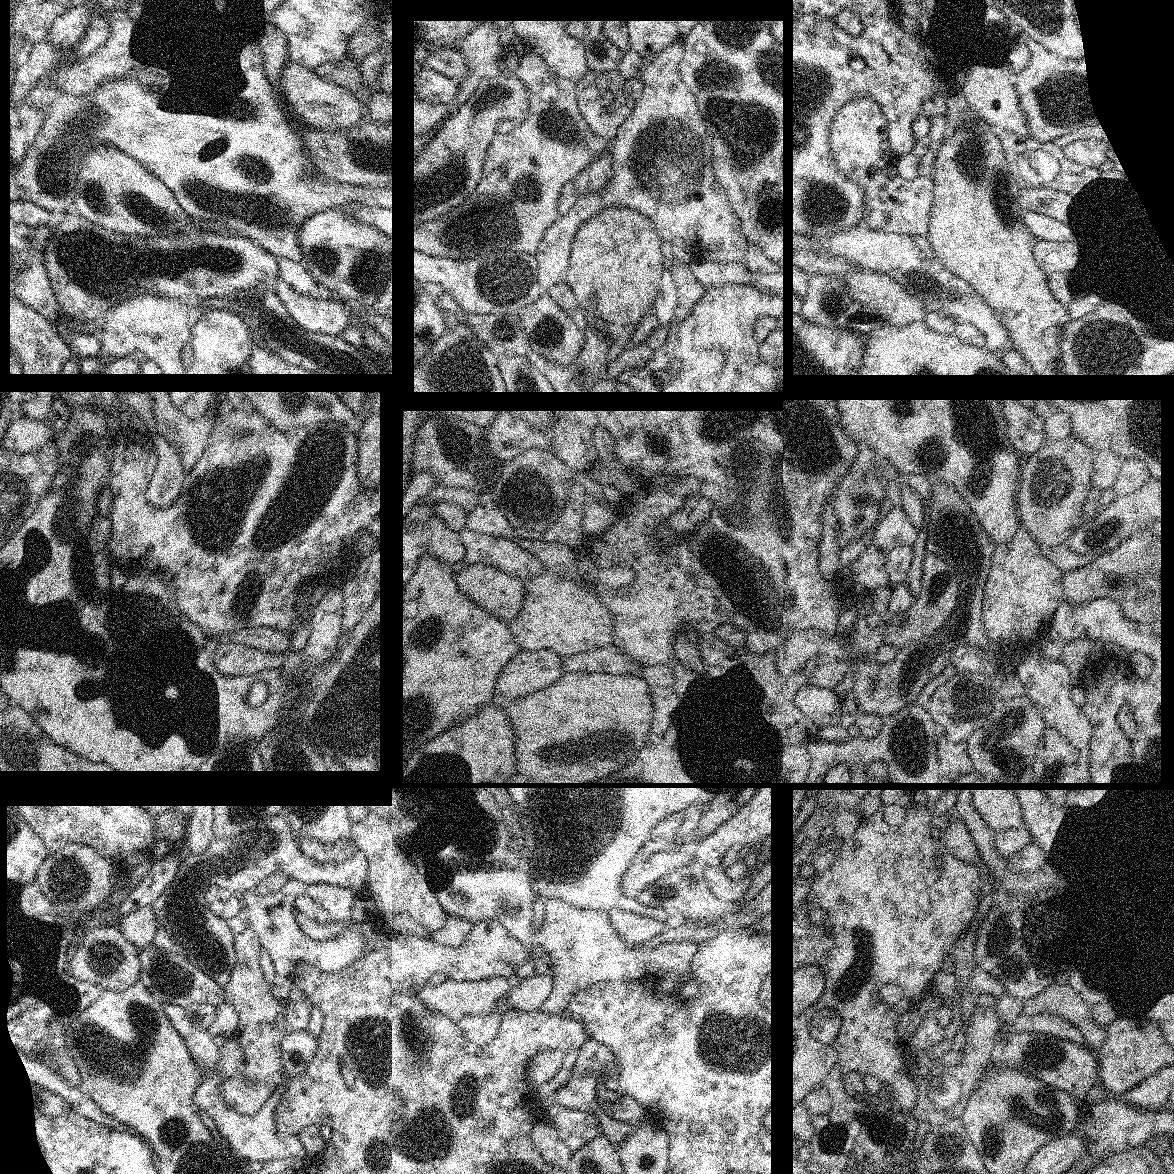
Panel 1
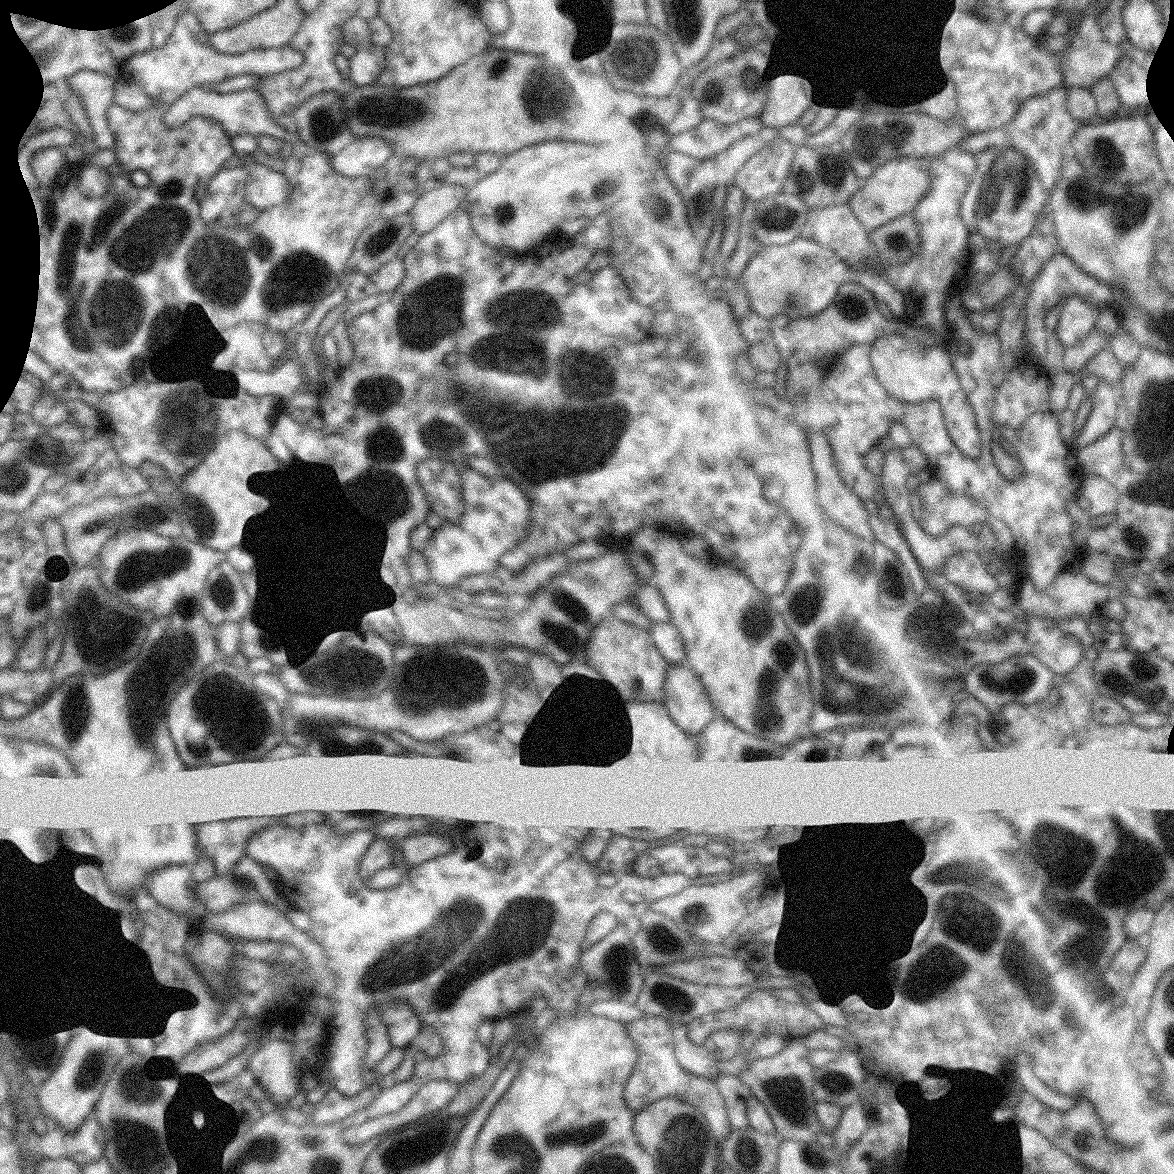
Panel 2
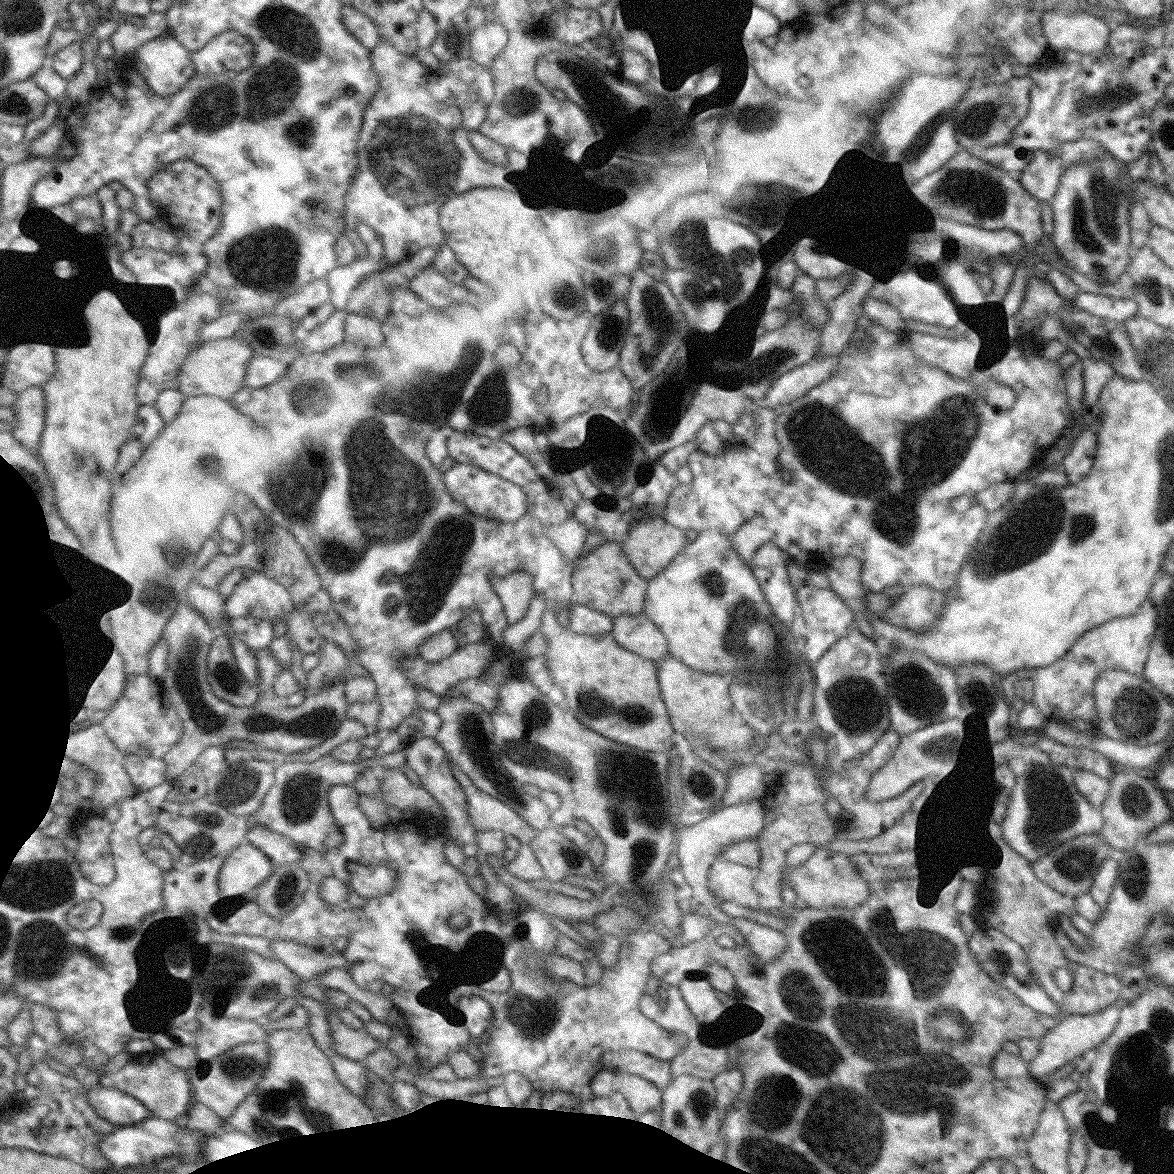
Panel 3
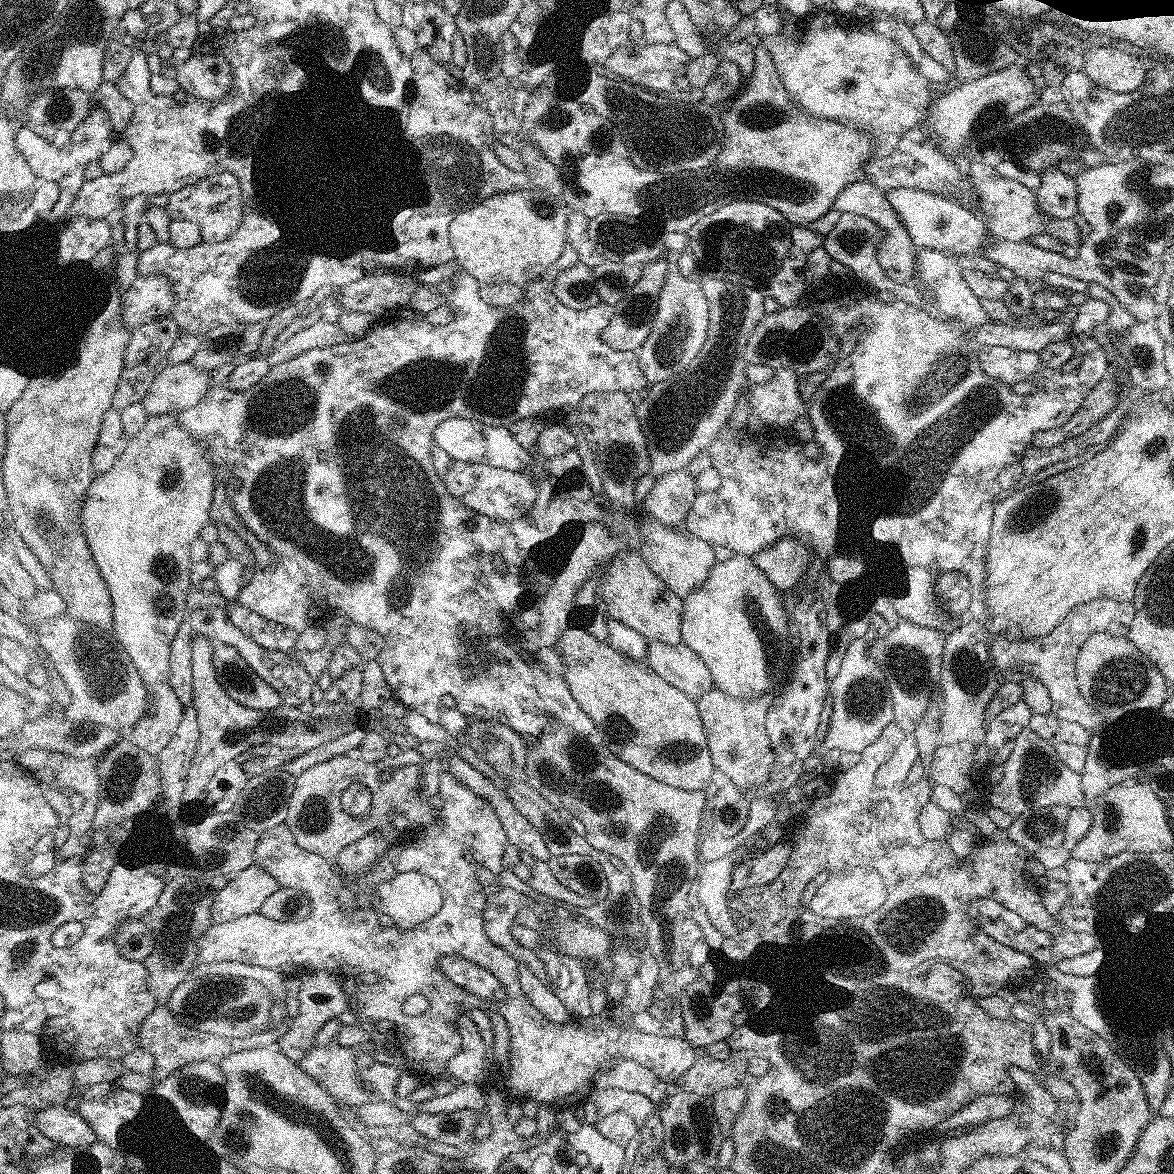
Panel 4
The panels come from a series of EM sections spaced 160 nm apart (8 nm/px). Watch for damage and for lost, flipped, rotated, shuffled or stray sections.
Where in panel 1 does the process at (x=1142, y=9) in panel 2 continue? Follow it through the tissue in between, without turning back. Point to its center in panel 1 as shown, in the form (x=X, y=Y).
(x=1164, y=1090)

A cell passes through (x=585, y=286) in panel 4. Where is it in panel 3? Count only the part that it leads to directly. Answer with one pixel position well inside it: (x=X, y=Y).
(x=560, y=295)

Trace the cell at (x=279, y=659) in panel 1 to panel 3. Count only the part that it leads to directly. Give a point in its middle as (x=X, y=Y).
(x=916, y=609)

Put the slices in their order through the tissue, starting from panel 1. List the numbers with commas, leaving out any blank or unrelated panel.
1, 3, 4, 2

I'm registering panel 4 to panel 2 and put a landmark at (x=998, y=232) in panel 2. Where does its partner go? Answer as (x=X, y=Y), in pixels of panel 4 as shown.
(x=275, y=999)

